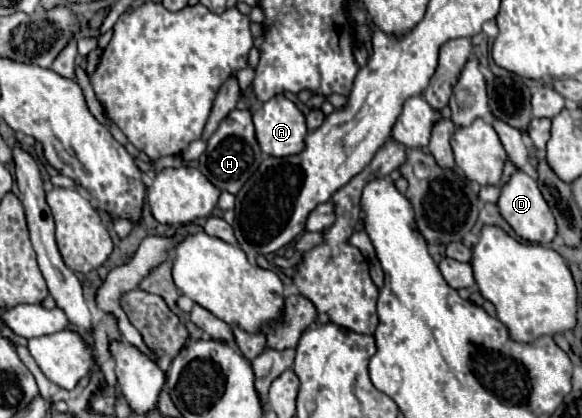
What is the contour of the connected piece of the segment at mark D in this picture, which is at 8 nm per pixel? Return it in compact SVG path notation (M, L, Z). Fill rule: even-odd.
M515 170L509 178L509 182L501 188L501 196L499 196L499 212L501 216L511 224L511 228L529 242L537 242L537 244L549 244L555 238L555 218L551 214L551 208L547 204L547 200L543 198L537 180L533 176L529 176L523 170Z

